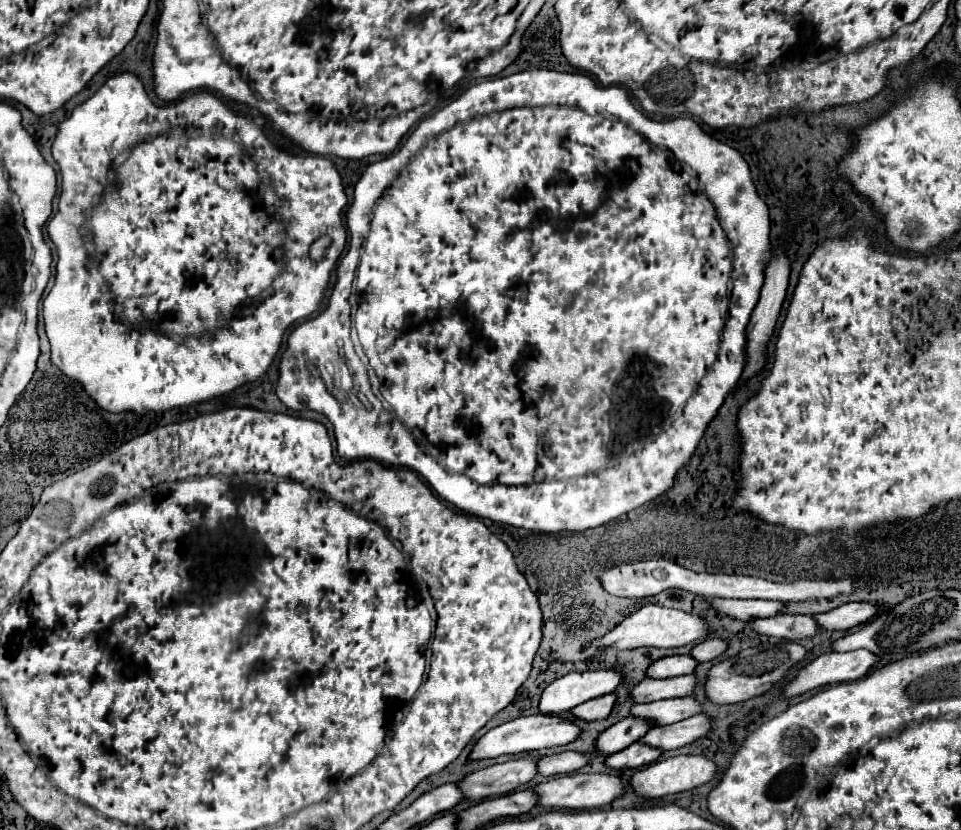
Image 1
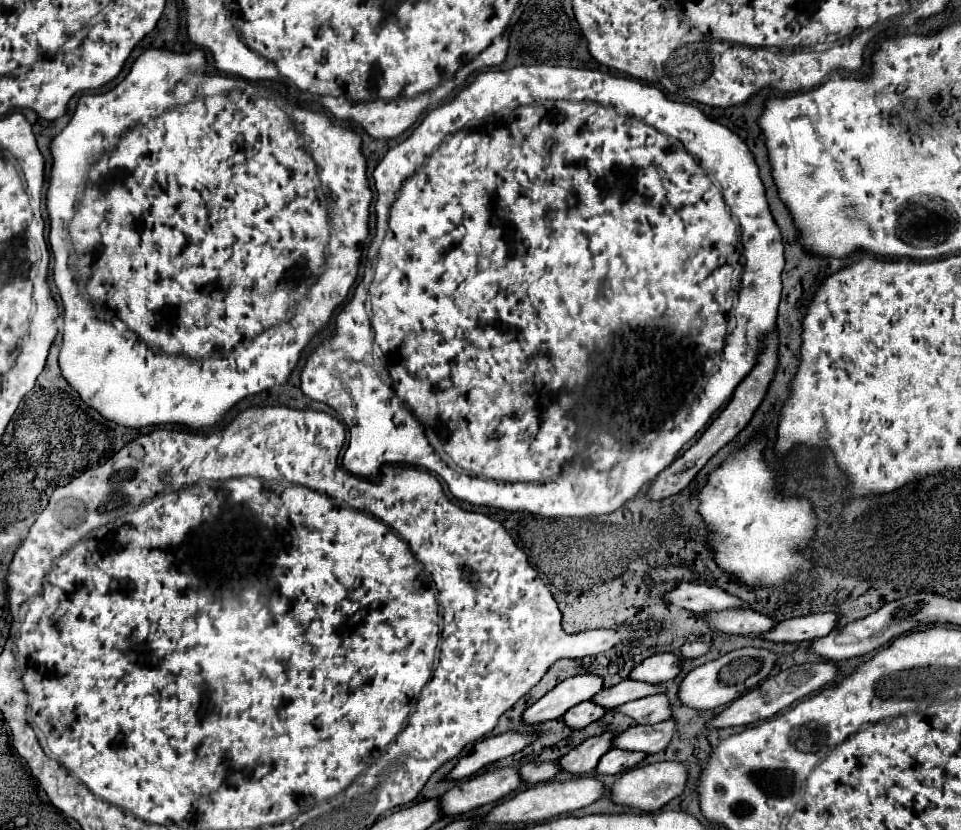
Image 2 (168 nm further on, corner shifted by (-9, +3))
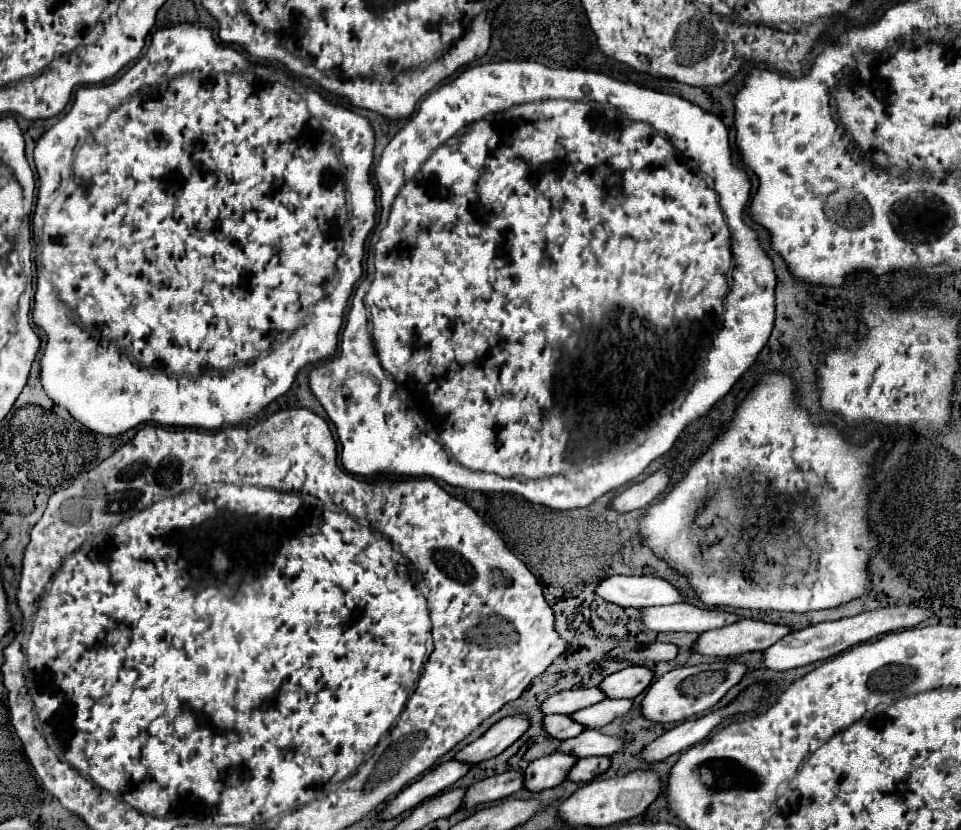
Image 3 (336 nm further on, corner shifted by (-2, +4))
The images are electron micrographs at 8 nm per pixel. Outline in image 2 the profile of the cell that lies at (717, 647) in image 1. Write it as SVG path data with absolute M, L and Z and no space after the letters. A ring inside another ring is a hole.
M687 643L687 645L683 645L683 647L679 649L679 653L681 653L685 659L695 659L695 657L705 655L707 649L709 649L709 645L705 645L705 643Z

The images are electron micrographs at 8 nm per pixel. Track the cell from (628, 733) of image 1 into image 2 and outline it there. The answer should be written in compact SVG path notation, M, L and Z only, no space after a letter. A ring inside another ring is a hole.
M603 733L599 737L585 739L579 747L571 749L567 755L559 759L559 769L571 775L591 773L597 767L601 755L605 755L605 751L611 749L611 739L613 733Z

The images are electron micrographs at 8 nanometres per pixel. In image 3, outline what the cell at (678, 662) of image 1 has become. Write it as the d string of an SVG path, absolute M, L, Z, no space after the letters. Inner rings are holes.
M626 666L624 670L604 678L600 688L608 698L636 698L644 688L650 686L654 672L646 666Z

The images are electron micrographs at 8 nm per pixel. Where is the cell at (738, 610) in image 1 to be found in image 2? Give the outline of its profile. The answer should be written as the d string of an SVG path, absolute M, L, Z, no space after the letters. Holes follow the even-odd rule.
M679 583L675 589L665 591L663 599L669 605L693 611L693 613L705 613L705 611L723 611L723 609L731 609L731 607L739 607L739 609L747 609L747 605L721 591L719 587L711 587L705 583Z

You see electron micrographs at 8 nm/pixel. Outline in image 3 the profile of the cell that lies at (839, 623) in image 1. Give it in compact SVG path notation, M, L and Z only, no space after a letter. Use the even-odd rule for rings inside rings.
M740 620L736 624L700 634L694 650L704 656L736 656L766 650L792 632L790 626L760 620Z

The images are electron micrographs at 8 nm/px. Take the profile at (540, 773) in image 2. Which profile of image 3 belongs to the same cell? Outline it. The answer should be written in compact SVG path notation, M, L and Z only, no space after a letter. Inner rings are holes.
M510 770L504 774L496 774L492 778L480 780L472 784L464 798L464 808L474 808L476 804L494 802L500 798L508 798L510 794L524 788L524 774L518 770Z

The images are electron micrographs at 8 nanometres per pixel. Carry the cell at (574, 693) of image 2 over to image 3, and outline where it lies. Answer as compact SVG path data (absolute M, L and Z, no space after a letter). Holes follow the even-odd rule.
M514 714L514 716L502 718L494 726L490 726L486 734L482 734L478 740L474 740L464 750L460 750L456 754L456 760L468 762L468 764L478 764L492 756L498 756L512 742L516 742L516 738L520 738L524 734L524 730L528 730L528 724L530 724L530 720L524 714Z

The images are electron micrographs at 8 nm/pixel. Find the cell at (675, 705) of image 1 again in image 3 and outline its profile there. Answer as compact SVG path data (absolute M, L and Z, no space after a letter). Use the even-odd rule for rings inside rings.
M606 698L604 702L598 702L596 706L588 706L586 710L578 710L572 714L574 720L588 728L600 728L612 722L618 716L624 716L632 710L632 700L612 700Z

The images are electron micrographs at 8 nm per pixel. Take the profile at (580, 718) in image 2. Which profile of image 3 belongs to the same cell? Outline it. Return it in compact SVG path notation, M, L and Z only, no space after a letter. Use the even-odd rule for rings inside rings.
M548 714L548 716L544 716L542 724L544 724L544 730L558 740L576 738L586 728L586 726L580 726L580 722L572 720L572 716L568 716L568 714Z

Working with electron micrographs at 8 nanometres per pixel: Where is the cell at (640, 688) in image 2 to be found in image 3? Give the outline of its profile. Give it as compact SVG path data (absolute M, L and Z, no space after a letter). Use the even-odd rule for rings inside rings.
M578 688L578 690L564 690L554 696L550 696L546 702L542 702L540 710L544 714L574 714L576 710L594 706L598 702L606 700L606 694L596 688Z

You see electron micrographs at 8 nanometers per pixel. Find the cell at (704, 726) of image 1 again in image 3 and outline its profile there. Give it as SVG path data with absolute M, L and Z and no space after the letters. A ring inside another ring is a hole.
M584 730L584 734L572 738L572 740L564 740L560 750L570 752L578 758L586 758L586 756L612 756L616 752L620 752L626 744L626 738L620 736L606 736L600 734L596 730Z

